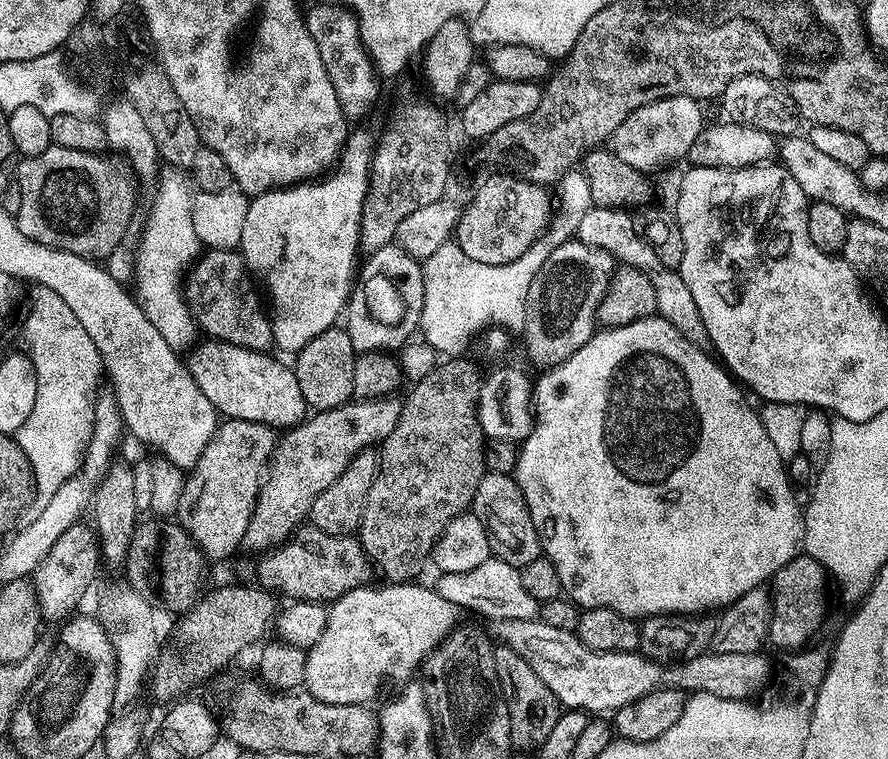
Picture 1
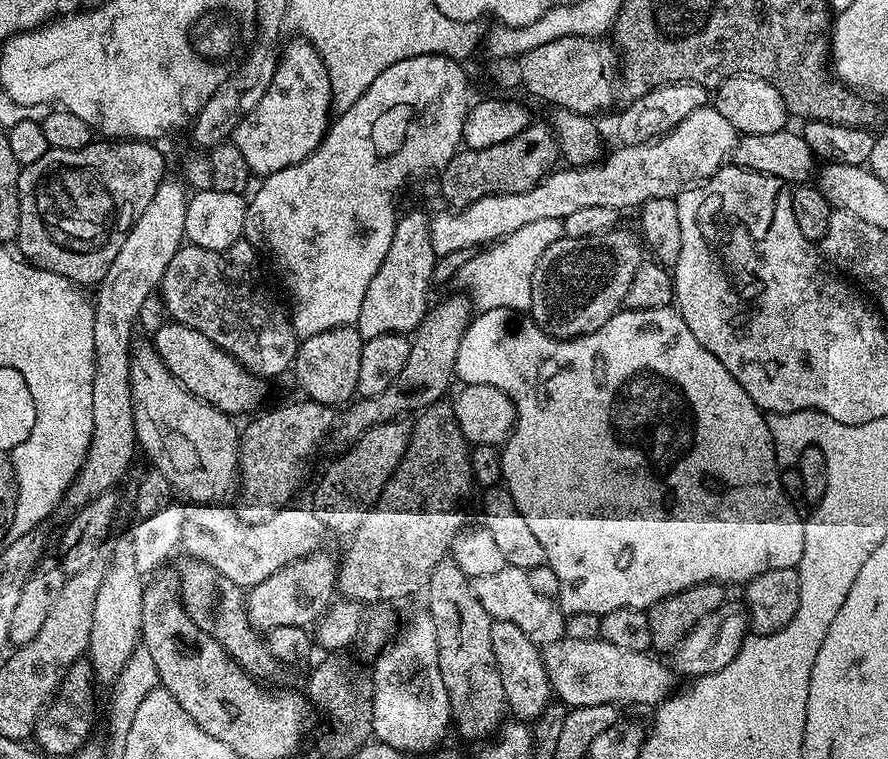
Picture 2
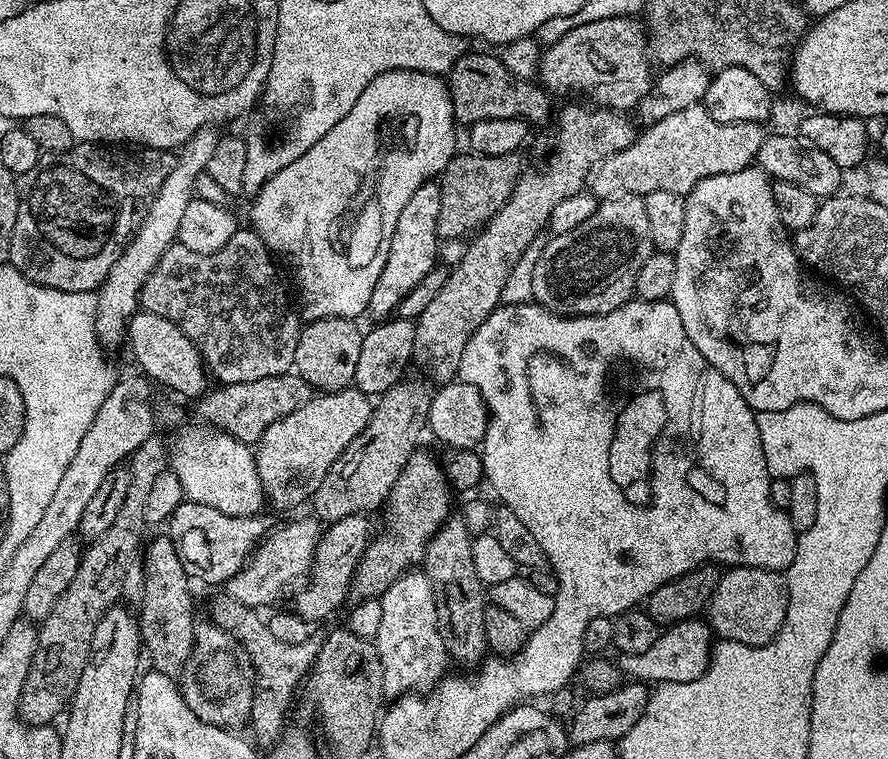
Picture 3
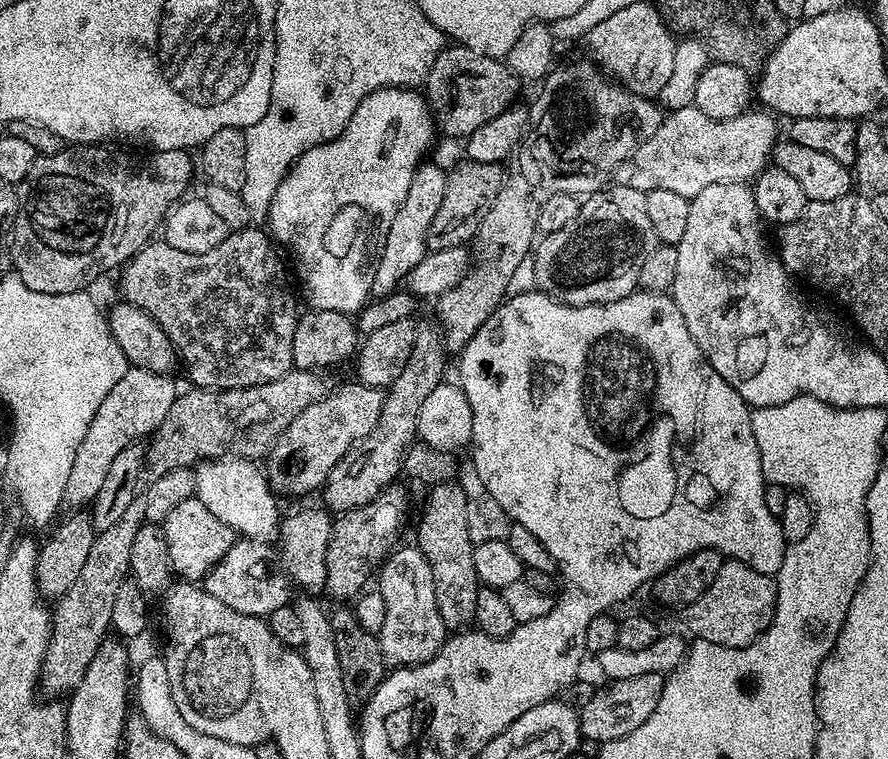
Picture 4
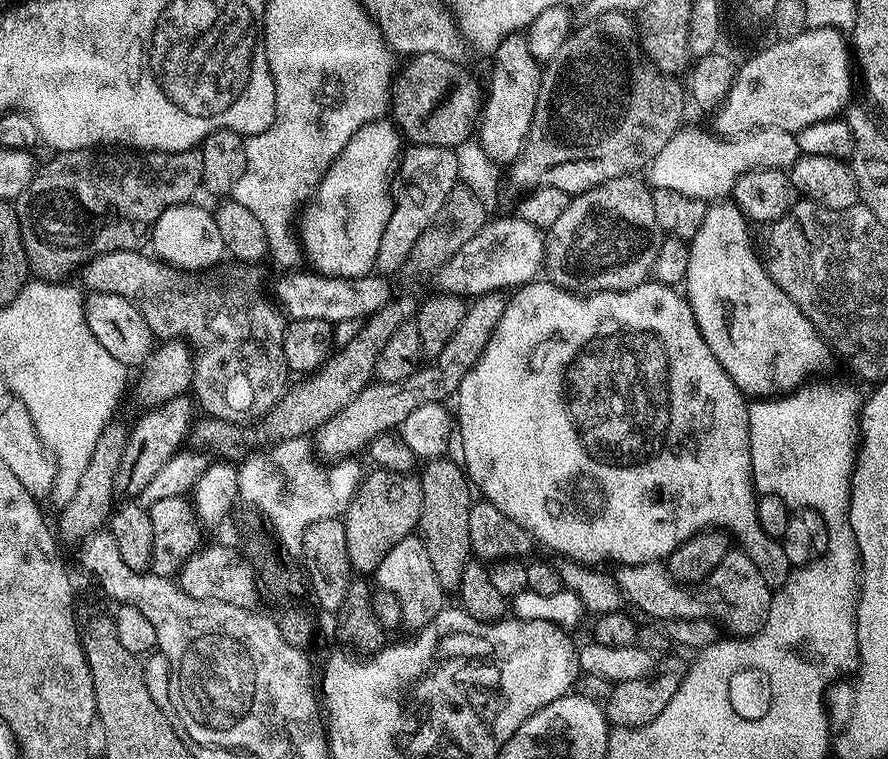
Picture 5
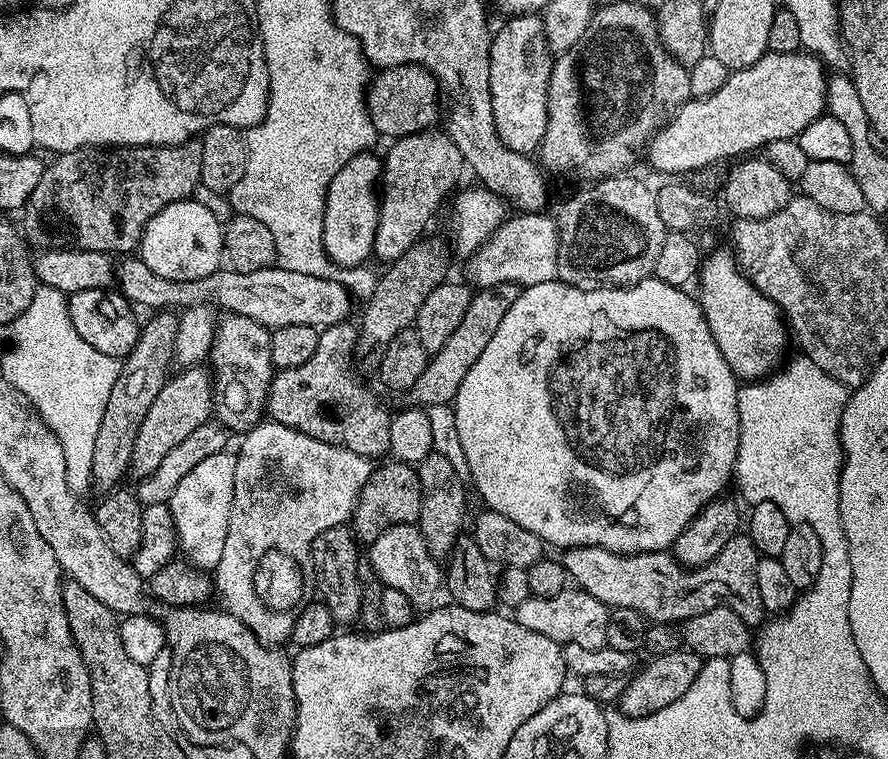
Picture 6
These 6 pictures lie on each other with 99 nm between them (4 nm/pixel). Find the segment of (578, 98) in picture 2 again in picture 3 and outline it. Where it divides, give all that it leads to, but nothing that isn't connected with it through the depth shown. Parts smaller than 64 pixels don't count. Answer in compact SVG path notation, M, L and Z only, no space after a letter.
M631 16L602 18L598 22L586 22L582 26L574 26L570 34L562 34L562 38L547 45L540 54L538 80L549 93L557 97L573 92L576 95L573 97L591 98L597 105L612 108L615 112L627 113L628 108L635 109L652 88L654 79L652 68L654 69L654 64L648 51L646 29L641 21Z

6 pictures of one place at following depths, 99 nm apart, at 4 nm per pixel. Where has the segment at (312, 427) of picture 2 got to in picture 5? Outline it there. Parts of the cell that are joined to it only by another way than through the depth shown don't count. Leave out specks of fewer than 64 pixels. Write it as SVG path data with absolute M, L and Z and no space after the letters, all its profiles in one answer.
M503 291L487 292L485 296L475 297L468 304L462 323L458 326L454 338L450 338L450 342L446 342L442 354L438 354L431 362L417 368L414 374L410 374L410 378L402 378L402 382L386 382L385 384L373 382L368 384L342 411L331 416L321 428L316 429L314 433L314 439L316 439L316 442L314 440L315 455L317 457L325 456L325 461L328 462L355 457L360 454L356 452L363 453L374 438L399 429L400 424L406 422L406 418L410 418L411 412L418 410L418 406L447 401L447 396L449 395L449 399L459 389L462 378L466 378L468 371L478 362L482 350L486 348L486 342L490 340L490 334L494 332L494 326L498 326L498 318L502 318L507 305L508 301Z

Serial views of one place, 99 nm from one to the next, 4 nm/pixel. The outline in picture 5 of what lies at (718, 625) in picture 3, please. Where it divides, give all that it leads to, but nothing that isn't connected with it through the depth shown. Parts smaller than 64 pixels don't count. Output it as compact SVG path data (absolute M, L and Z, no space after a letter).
M730 550L701 584L685 586L676 583L667 567L660 562L627 565L621 567L615 577L627 601L631 605L637 604L653 621L678 618L710 620L736 638L747 638L763 630L774 595L758 566L754 566L747 554L739 550Z

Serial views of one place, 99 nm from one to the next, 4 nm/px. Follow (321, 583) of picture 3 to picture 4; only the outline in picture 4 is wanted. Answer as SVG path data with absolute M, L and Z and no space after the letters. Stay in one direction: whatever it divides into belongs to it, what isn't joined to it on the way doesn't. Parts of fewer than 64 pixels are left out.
M393 482L378 494L366 506L358 506L349 512L341 512L335 517L332 526L330 546L326 550L326 582L324 583L327 595L332 595L336 602L348 602L365 591L368 579L377 575L378 569L388 559L390 553L397 547L396 539L400 536L400 527L404 524L404 515L408 512L408 492L399 488L399 483Z

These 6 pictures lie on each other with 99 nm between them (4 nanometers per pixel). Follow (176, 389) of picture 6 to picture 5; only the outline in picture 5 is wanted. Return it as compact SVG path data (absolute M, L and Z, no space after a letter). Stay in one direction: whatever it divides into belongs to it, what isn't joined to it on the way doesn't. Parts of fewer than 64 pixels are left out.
M187 395L175 396L170 402L145 411L143 413L144 417L136 425L131 425L126 450L122 450L122 462L118 462L118 470L114 474L114 497L117 501L132 502L139 498L142 490L146 490L146 485L154 479L157 470L165 462L170 462L174 453L181 451L183 444L180 443L189 437L190 429L194 423L192 408L194 409L193 401Z

